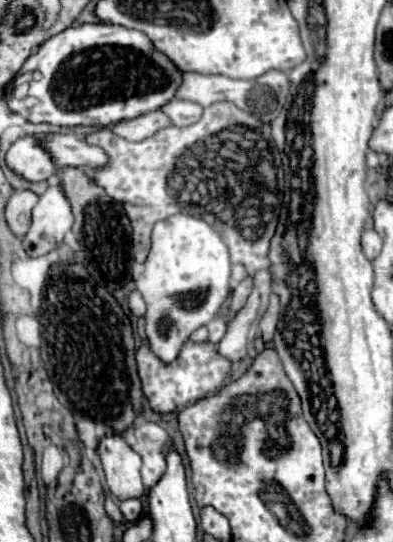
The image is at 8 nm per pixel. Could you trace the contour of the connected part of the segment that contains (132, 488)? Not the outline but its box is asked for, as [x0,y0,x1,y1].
[97,435,145,501]

